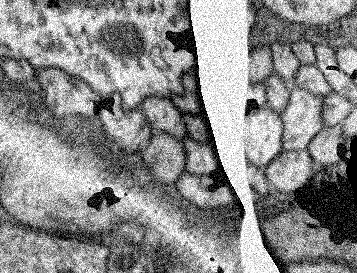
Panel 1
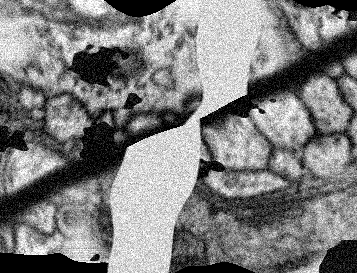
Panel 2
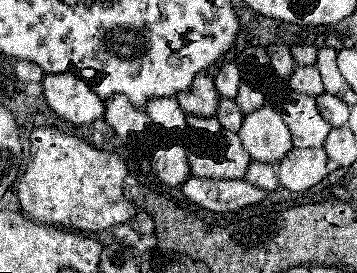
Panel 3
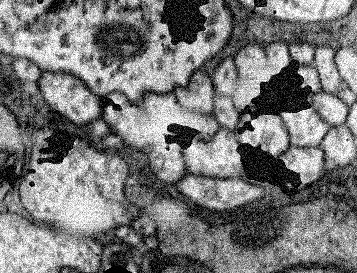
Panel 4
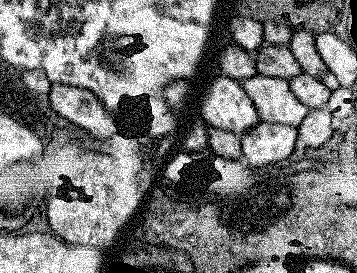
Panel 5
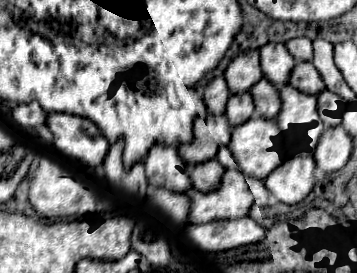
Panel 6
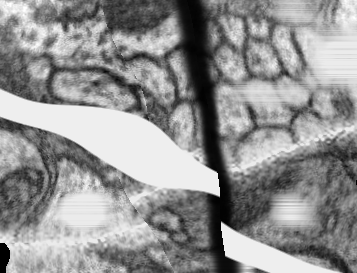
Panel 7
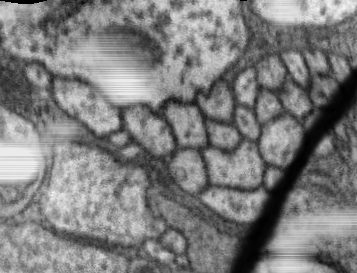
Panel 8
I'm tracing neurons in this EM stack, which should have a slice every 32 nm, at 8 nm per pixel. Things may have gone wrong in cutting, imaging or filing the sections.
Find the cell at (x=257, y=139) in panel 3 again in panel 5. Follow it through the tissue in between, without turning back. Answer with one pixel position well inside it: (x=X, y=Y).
(x=225, y=106)

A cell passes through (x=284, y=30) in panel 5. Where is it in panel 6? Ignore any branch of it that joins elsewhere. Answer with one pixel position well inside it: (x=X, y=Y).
(x=303, y=49)

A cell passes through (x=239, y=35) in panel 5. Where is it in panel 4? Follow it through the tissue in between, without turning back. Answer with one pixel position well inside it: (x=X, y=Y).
(x=278, y=53)

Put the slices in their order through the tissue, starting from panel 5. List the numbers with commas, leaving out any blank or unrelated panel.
5, 7, 8, 4, 3, 2, 1, 6

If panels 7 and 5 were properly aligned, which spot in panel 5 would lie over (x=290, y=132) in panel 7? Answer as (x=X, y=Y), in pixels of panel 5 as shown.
(x=299, y=133)

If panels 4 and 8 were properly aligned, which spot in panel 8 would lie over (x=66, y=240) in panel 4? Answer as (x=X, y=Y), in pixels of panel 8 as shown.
(x=88, y=251)

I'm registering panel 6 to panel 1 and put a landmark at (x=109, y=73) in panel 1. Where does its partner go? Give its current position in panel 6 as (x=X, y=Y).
(x=118, y=110)

